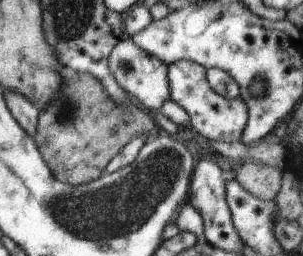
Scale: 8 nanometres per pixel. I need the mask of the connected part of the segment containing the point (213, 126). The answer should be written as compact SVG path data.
M180 60L169 65L168 82L171 99L188 113L190 127L198 134L211 140L240 141L248 120L248 108L240 96L234 100L226 100L220 93L214 92L207 80L206 69L188 60Z

